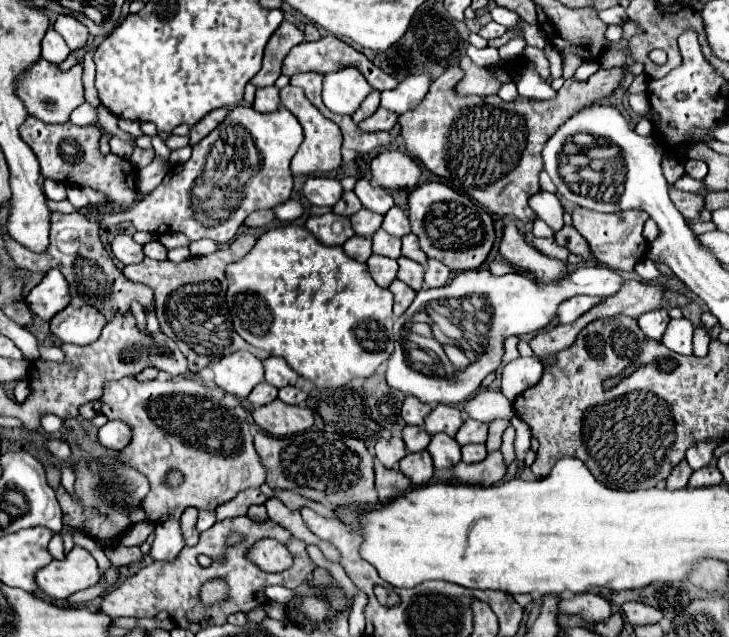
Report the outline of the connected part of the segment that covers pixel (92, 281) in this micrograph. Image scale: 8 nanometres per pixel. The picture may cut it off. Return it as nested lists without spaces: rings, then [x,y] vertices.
[[[52,212],[52,230],[50,230],[50,248],[44,254],[34,254],[12,238],[8,238],[6,244],[10,256],[20,268],[28,268],[34,272],[48,272],[52,268],[58,268],[70,286],[70,296],[84,296],[84,302],[90,302],[92,298],[104,302],[114,310],[114,316],[124,316],[124,312],[130,312],[132,302],[140,302],[144,312],[150,312],[154,304],[152,290],[144,284],[134,284],[128,278],[122,276],[122,272],[112,262],[110,254],[104,250],[100,236],[98,236],[98,224],[88,220],[86,216],[72,212],[72,214],[60,214]]]

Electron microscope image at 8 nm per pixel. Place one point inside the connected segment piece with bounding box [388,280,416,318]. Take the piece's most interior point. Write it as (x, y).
(403, 295)

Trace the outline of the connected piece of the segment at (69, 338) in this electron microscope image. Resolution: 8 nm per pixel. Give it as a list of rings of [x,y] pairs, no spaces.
[[[70,304],[50,320],[50,332],[62,344],[86,346],[98,340],[104,324],[106,320],[96,308],[88,304]]]

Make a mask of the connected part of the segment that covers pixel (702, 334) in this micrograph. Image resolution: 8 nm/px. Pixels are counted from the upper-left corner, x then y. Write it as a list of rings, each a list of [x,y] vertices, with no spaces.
[[[696,326],[696,330],[694,330],[694,354],[696,356],[706,356],[708,354],[708,344],[710,344],[710,336],[708,336],[706,328]]]

